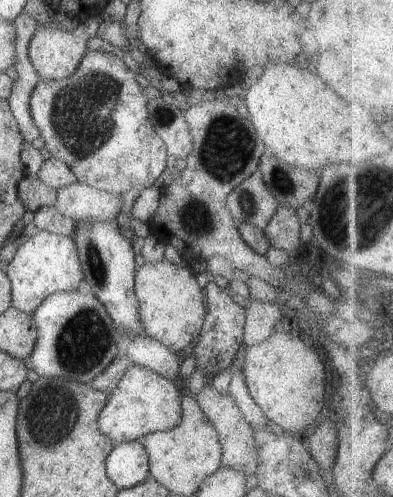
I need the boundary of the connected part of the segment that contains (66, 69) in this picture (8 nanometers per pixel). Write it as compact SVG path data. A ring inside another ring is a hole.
M81 23L69 32L39 25L28 44L28 59L36 75L49 80L67 78L86 53L86 39Z

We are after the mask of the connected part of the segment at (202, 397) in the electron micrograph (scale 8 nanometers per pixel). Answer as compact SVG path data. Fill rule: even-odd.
M210 382L205 383L201 389L194 394L195 402L199 405L202 413L217 431L218 441L221 445L221 460L223 466L243 471L246 475L256 472L258 465L258 452L252 428L241 414L235 399L227 393L219 393Z

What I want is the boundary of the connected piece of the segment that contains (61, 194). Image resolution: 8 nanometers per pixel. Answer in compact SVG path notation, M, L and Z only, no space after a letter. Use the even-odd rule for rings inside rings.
M77 181L56 190L54 207L72 221L113 221L122 212L121 195L103 192Z

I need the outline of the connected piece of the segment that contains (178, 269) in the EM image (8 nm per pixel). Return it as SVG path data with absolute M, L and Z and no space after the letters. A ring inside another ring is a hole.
M164 258L159 262L144 262L134 274L134 293L143 334L176 354L185 346L193 345L198 340L206 313L202 291L186 265L175 265Z

